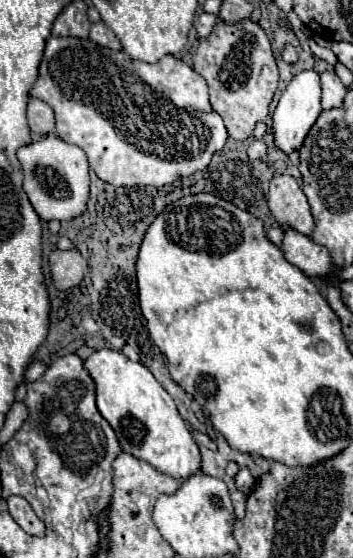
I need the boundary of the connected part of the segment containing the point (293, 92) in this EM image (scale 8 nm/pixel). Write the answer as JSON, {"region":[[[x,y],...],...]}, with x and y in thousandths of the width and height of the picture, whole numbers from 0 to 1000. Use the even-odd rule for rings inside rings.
{"region":[[[850,127],[810,163],[793,170],[793,181],[782,188],[782,199],[771,206],[771,242],[776,242],[776,260],[822,278],[827,271],[844,271],[861,256],[861,246],[873,242],[878,228],[895,220],[901,206],[912,199],[907,188],[907,138],[895,127]]]}

